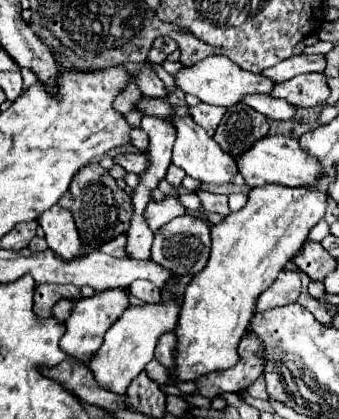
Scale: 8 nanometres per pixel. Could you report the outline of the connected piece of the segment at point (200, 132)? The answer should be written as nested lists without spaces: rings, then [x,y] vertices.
[[[174,117],[176,125],[176,143],[172,153],[172,163],[182,167],[186,175],[198,179],[206,185],[228,185],[236,177],[236,163],[230,153],[222,151],[220,145],[200,127],[192,121],[192,117]]]

